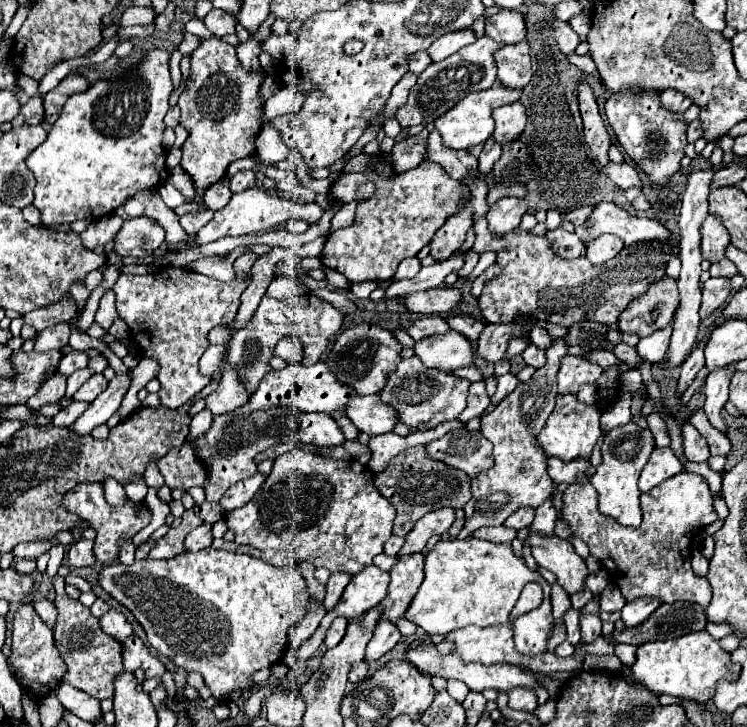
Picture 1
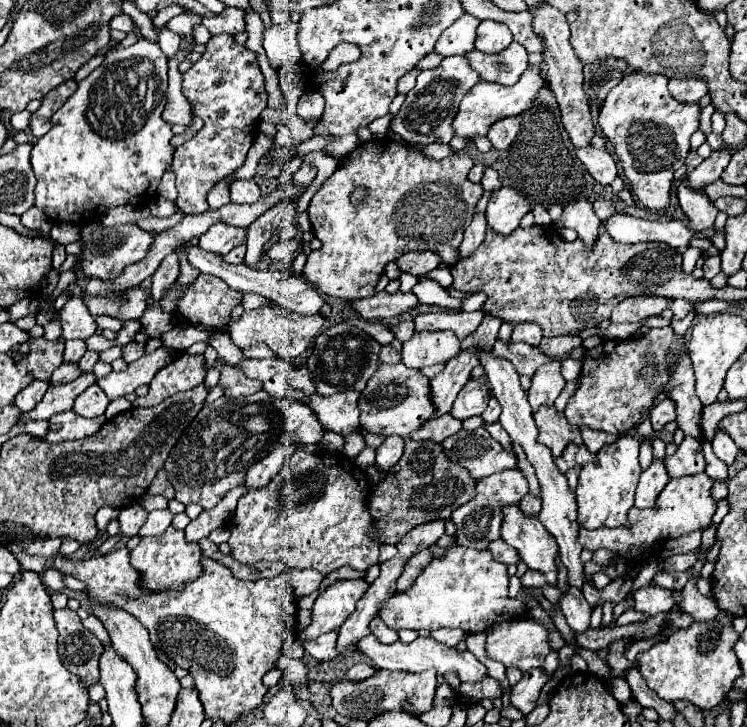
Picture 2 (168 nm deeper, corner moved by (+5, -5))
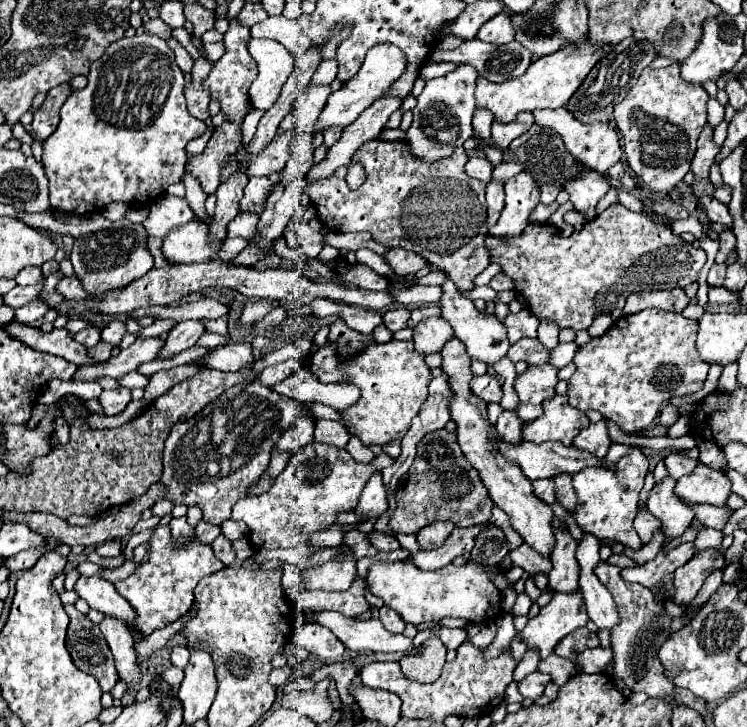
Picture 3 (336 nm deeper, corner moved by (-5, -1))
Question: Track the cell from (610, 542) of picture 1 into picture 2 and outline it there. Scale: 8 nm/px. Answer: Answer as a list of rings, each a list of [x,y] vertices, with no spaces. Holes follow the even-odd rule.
[[[696,473],[680,479],[670,479],[670,483],[662,489],[658,495],[658,503],[654,509],[636,509],[632,507],[628,511],[628,525],[618,527],[618,529],[598,529],[598,531],[586,531],[580,529],[580,543],[584,549],[596,551],[596,549],[608,549],[616,555],[626,555],[634,545],[650,545],[652,551],[662,551],[664,543],[668,539],[686,535],[694,529],[704,529],[714,511],[716,511],[716,501],[712,499],[712,479],[706,473]]]

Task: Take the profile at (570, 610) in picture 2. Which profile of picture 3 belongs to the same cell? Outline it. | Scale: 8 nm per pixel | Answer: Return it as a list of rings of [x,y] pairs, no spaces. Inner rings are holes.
[[[556,529],[556,547],[550,555],[552,571],[550,571],[550,589],[556,593],[576,593],[578,591],[578,573],[580,567],[576,567],[576,541],[570,537],[570,533],[562,533]]]

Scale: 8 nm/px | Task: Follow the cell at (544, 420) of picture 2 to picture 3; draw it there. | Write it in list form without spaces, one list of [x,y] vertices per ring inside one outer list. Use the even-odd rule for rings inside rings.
[[[556,395],[544,401],[544,415],[524,427],[522,439],[532,443],[560,441],[564,445],[572,445],[572,439],[578,435],[578,431],[588,425],[590,421],[582,411],[576,411],[566,397]]]

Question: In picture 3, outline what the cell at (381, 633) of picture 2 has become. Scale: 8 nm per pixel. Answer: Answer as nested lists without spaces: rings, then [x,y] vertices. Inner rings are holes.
[[[380,607],[380,621],[382,621],[382,625],[386,627],[386,631],[390,631],[390,633],[402,633],[404,631],[404,621],[398,617],[398,613],[396,611],[392,611],[390,607]]]

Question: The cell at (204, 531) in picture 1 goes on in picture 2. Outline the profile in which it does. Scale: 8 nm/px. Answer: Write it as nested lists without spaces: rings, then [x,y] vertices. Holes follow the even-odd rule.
[[[238,485],[234,489],[230,489],[226,493],[226,497],[212,509],[206,509],[202,511],[194,521],[188,523],[188,527],[184,529],[186,531],[186,539],[188,541],[200,541],[204,537],[208,537],[208,533],[220,525],[224,525],[224,521],[228,521],[230,513],[234,511],[236,507],[236,501],[246,495],[250,491],[250,487],[244,487],[244,485]]]

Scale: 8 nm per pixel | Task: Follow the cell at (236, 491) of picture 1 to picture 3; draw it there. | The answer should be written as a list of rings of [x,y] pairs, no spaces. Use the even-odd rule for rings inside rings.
[[[300,413],[296,423],[276,443],[276,451],[284,451],[284,453],[294,455],[296,451],[300,451],[302,447],[306,447],[308,443],[314,441],[312,431],[314,431],[314,423],[306,415]]]

